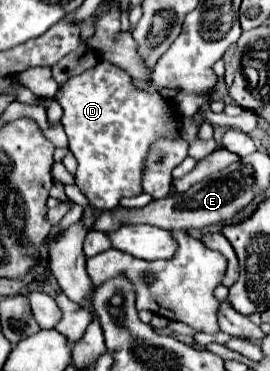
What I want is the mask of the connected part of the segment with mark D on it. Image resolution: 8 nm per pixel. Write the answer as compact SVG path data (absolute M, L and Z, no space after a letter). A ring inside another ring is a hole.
M101 59L89 71L83 71L81 75L63 83L55 99L63 107L61 123L69 137L69 151L75 155L79 163L79 169L75 173L77 187L85 193L89 203L99 211L115 209L119 207L121 199L141 195L141 171L145 169L145 159L149 157L151 143L157 143L157 139L161 137L165 139L181 137L181 131L179 131L181 115L177 113L173 101L165 99L157 91L149 93L149 91L139 89L133 83L133 77L125 69L105 59Z

